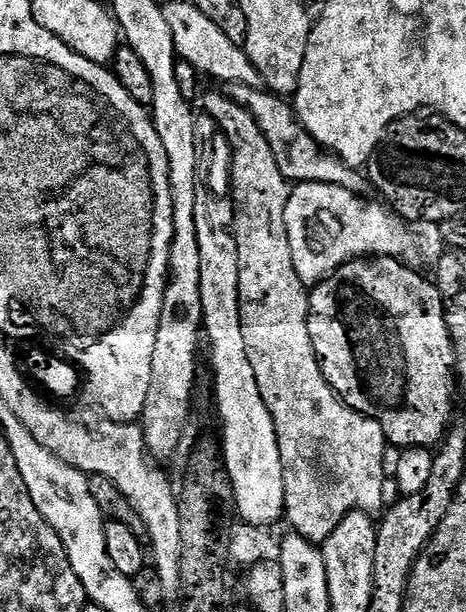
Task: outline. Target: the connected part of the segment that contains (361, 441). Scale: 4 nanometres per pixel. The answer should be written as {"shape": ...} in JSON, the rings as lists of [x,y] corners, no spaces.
{"shape":[[[226,92],[209,94],[203,105],[205,113],[216,121],[219,133],[229,146],[231,197],[235,200],[233,232],[239,252],[241,335],[245,335],[245,351],[249,355],[249,363],[253,363],[253,371],[257,374],[261,399],[265,399],[265,407],[269,407],[269,415],[273,415],[273,427],[277,431],[287,496],[285,521],[295,528],[292,530],[298,536],[307,541],[322,543],[333,535],[334,529],[351,512],[362,510],[375,515],[384,508],[383,464],[387,461],[389,442],[374,417],[365,417],[353,411],[336,397],[335,390],[325,379],[319,360],[315,357],[307,326],[309,289],[295,270],[285,227],[289,182],[277,167],[277,159],[273,155],[269,140],[265,139],[247,107],[236,103]]]}

